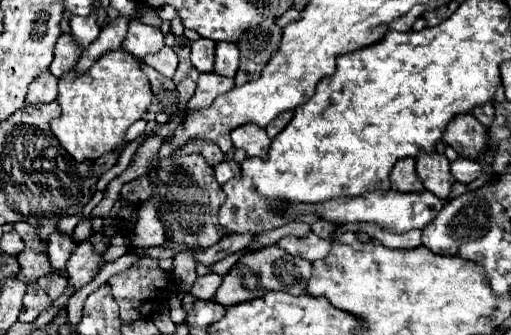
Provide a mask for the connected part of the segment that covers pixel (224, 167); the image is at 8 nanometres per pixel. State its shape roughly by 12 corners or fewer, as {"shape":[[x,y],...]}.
{"shape":[[234,160],[214,164],[218,184],[228,182],[238,172]]}

